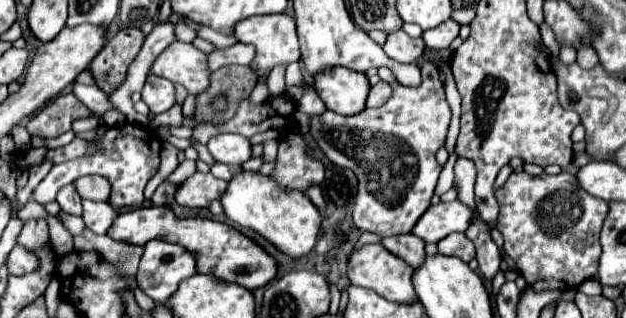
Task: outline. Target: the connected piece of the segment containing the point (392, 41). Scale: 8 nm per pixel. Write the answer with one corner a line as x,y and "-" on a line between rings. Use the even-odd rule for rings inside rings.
404,30
388,34
384,44
386,56
390,56
396,62
416,62
424,50
426,44
422,42
422,38
410,38

